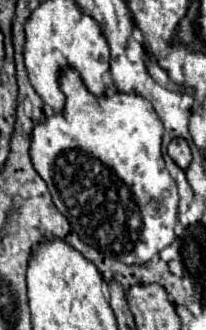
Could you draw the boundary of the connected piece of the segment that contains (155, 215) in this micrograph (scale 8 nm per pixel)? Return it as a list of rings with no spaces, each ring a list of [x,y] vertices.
[[[71,66],[61,72],[59,84],[67,98],[65,108],[63,112],[43,118],[33,128],[29,148],[31,162],[47,182],[57,210],[71,222],[85,244],[123,264],[145,264],[175,240],[173,228],[177,222],[179,196],[175,180],[169,176],[161,156],[163,124],[149,100],[133,92],[121,94],[121,90],[95,96]]]

